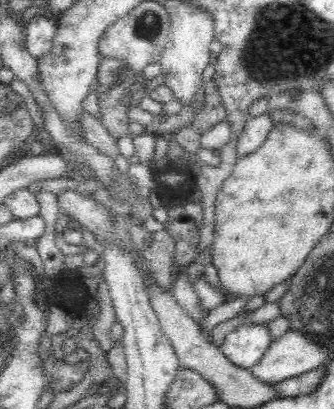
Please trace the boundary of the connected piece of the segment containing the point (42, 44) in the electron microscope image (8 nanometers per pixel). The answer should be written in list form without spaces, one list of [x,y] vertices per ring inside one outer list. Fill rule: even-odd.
[[[36,16],[24,24],[25,48],[35,57],[42,59],[50,47],[57,33],[57,24],[44,16]]]

